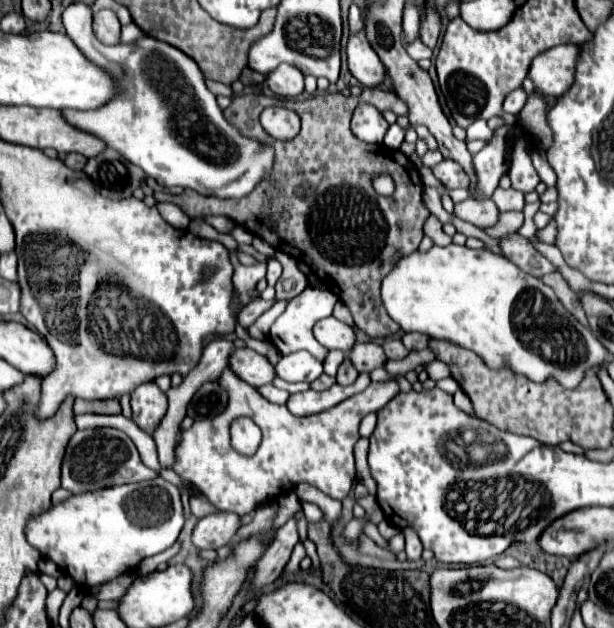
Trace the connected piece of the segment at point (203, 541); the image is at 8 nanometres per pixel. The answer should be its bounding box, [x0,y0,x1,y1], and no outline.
[192,512,240,550]

